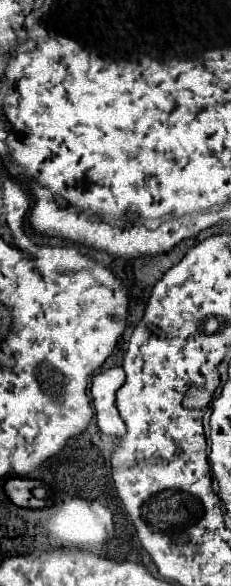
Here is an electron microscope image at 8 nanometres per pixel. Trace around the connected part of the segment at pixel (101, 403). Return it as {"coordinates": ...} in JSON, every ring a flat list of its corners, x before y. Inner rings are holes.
{"coordinates":[[114,366,110,370,104,370,94,376,92,380,92,404,96,410,96,422,98,428,104,434,122,438,126,434,126,424,120,418,120,412,116,408,116,390,124,384,124,370,120,366]]}

